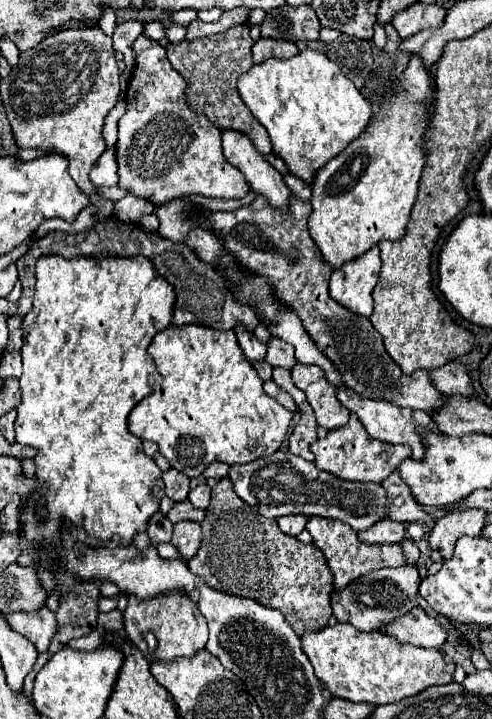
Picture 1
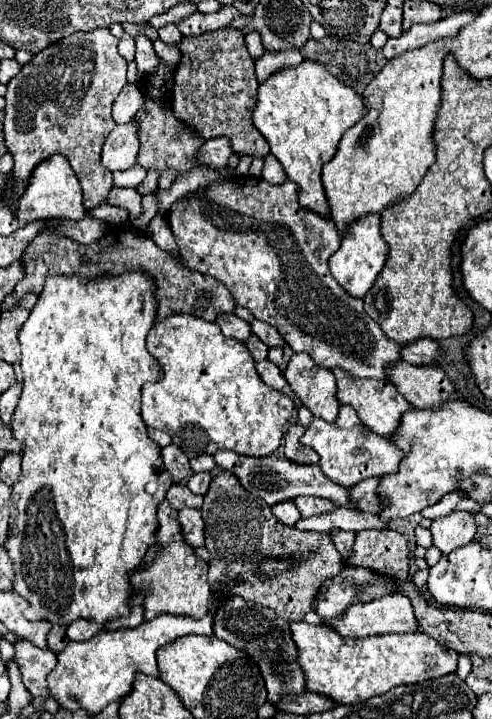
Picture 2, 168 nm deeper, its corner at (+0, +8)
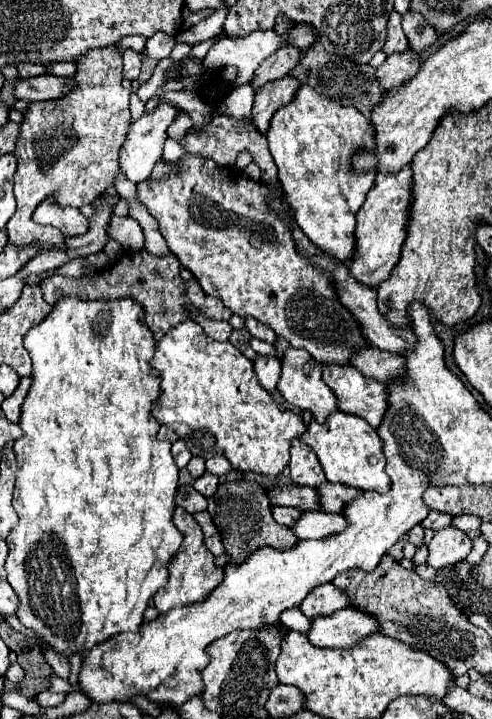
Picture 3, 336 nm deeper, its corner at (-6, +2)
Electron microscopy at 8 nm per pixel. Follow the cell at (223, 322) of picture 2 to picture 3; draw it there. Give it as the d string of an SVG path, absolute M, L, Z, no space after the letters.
M198 312L192 314L192 320L194 320L194 322L198 320L198 324L204 328L204 332L206 332L210 338L214 338L214 340L228 340L230 334L232 334L230 322L224 322L224 320L208 320L208 318L198 316Z

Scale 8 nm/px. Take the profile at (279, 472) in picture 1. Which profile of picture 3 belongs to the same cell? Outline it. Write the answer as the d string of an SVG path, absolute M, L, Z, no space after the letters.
M212 456L206 460L206 470L216 474L216 476L222 476L222 474L228 474L234 470L234 466L228 462L228 458L224 456Z

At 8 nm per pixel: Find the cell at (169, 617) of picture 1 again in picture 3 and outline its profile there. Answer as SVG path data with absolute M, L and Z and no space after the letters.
M176 508L174 524L184 534L184 540L178 552L174 554L174 558L168 562L168 584L154 594L154 606L160 614L166 614L168 610L178 606L192 606L204 602L210 596L210 592L222 582L222 574L224 574L224 570L214 564L214 556L210 554L210 550L206 550L202 542L202 530L194 520L194 516L182 508Z

